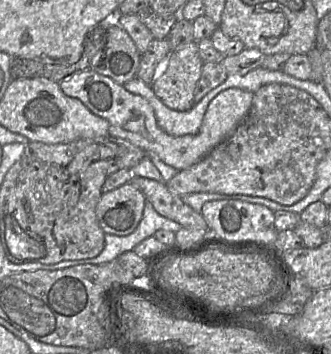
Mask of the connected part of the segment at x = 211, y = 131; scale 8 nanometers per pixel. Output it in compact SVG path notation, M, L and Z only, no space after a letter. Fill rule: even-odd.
M95 69L77 71L60 81L59 85L67 96L79 99L92 113L108 121L111 136L131 142L143 149L146 155L157 154L179 171L192 167L225 141L247 116L254 97L253 92L239 88L222 91L210 102L199 131L176 137L159 127L154 110L145 98L130 93L123 85Z

